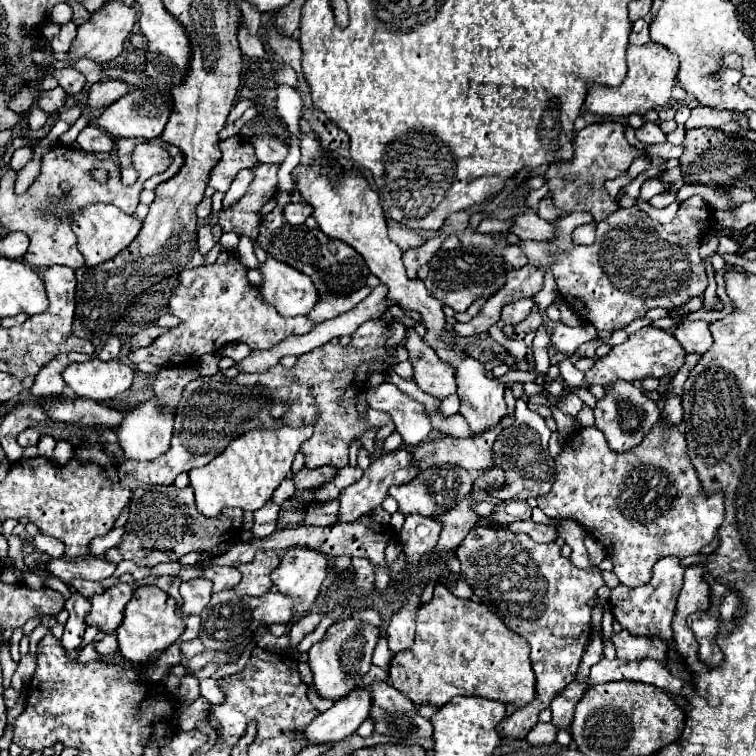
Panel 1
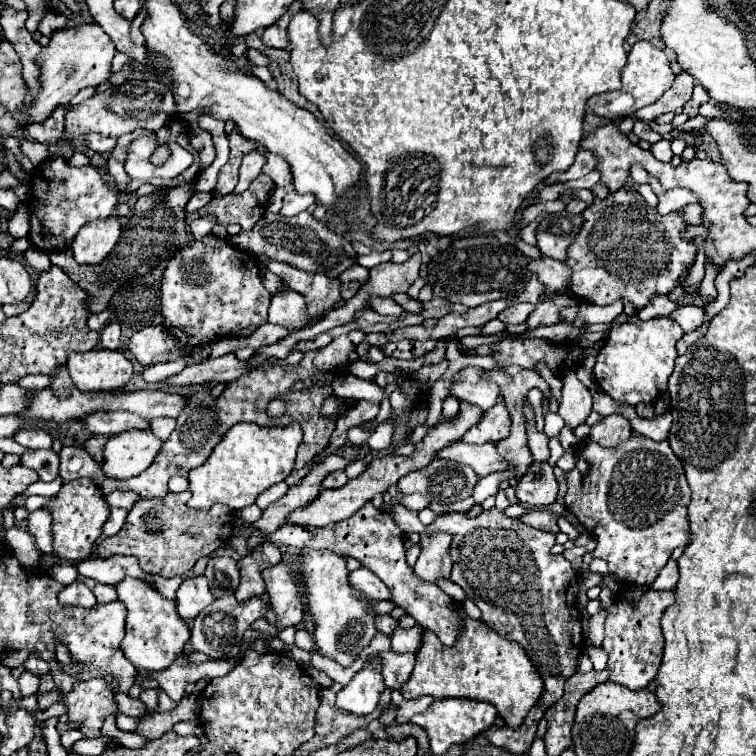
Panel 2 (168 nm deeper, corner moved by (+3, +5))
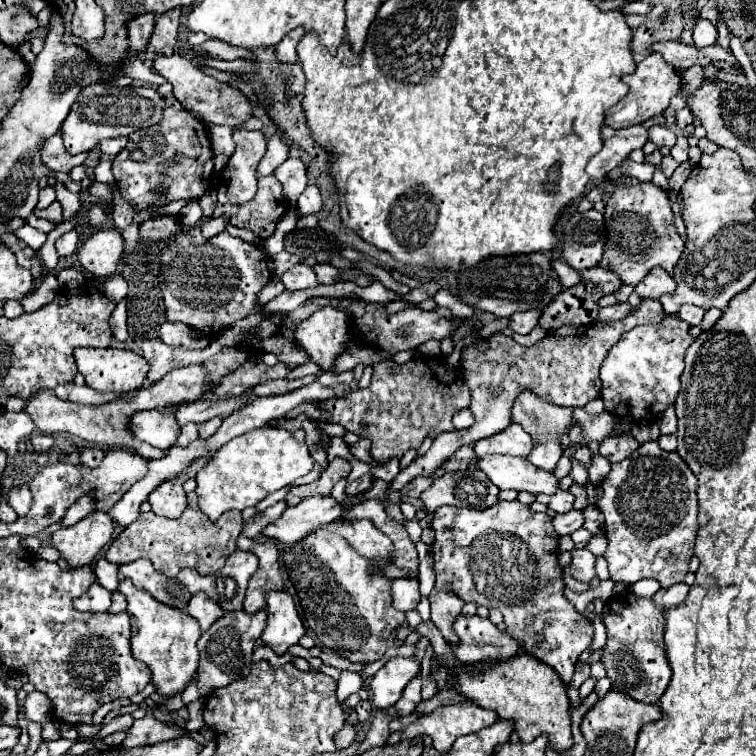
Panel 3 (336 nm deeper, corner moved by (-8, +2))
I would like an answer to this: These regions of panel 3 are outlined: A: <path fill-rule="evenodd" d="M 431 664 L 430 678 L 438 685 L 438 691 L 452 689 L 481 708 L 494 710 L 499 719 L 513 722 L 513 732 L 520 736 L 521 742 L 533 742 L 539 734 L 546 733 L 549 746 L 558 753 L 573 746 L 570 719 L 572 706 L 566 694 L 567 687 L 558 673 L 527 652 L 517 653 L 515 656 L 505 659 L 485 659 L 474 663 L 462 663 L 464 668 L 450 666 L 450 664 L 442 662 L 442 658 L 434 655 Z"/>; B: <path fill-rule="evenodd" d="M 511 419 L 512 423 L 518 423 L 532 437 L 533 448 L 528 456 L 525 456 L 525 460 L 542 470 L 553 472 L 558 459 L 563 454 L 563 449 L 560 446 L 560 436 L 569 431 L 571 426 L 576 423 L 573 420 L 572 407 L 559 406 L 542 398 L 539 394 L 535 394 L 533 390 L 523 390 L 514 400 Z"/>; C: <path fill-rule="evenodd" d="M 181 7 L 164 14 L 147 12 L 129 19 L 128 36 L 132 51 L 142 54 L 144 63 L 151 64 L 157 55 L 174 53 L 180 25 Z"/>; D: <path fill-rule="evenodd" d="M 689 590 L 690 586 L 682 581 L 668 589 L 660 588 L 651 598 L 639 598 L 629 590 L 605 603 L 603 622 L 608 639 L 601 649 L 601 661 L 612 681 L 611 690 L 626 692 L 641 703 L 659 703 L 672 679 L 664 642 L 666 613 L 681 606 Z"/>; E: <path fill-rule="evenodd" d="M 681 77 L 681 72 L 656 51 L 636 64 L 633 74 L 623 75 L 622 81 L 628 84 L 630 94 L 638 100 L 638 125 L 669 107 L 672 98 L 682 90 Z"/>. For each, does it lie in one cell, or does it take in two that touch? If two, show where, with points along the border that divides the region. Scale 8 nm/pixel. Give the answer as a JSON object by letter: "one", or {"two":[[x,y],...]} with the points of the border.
{"A":"one","B":"one","C":{"two":[[157,15],[154,18],[153,29],[147,46],[142,53]]},"D":"one","E":"one"}

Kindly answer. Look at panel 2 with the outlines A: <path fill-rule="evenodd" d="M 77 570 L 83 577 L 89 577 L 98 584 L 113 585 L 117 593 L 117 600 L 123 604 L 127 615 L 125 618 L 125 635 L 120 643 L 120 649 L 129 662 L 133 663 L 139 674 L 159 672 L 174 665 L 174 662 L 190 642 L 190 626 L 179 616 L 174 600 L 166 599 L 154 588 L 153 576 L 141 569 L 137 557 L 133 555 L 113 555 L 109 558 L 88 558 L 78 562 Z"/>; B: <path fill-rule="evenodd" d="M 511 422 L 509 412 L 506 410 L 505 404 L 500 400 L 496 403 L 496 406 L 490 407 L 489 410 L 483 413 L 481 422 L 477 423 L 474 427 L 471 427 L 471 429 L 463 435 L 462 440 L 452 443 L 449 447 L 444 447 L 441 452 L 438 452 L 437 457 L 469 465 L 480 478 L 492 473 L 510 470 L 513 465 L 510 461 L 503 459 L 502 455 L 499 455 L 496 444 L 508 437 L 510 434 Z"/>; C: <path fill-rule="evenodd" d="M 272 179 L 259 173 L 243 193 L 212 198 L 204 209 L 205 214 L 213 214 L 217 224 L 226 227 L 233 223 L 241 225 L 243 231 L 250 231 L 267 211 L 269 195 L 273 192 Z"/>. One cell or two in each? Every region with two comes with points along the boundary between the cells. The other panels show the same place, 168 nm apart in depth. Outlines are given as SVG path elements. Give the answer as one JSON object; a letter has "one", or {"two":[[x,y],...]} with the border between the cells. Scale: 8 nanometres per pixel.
{"A":{"two":[[113,585],[127,575],[140,578],[153,586]]},"B":{"two":[[462,440],[468,443],[492,442],[495,444]]},"C":"one"}

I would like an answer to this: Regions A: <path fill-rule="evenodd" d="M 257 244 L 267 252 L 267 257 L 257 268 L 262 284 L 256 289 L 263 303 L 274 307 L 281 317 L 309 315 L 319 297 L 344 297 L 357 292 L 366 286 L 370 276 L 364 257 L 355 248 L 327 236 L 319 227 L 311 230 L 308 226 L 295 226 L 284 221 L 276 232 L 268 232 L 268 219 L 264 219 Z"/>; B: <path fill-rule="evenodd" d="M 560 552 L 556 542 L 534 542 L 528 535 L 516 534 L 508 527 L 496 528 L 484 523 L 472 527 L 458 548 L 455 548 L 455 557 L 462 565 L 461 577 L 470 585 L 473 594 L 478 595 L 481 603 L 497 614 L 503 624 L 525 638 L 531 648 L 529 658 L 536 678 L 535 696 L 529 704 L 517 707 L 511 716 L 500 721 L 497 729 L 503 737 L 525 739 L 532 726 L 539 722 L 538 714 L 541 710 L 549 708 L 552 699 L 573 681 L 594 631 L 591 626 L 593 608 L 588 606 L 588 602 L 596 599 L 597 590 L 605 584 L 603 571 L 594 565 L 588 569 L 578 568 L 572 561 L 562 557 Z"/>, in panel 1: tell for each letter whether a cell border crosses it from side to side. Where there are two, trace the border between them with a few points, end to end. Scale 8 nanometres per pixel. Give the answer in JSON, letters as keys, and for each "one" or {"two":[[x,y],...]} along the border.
{"A":{"two":[[267,255],[272,255],[296,270],[302,271],[311,280],[319,296]]},"B":"one"}

